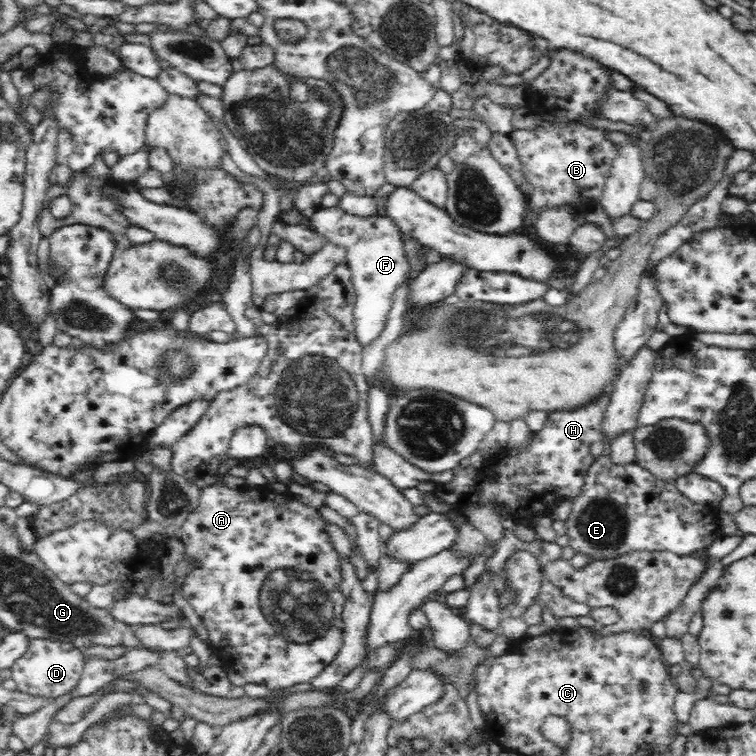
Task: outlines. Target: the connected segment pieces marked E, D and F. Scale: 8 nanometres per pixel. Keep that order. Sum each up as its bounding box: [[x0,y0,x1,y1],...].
[[565,456,720,560],[11,638,85,698],[309,206,411,348]]

